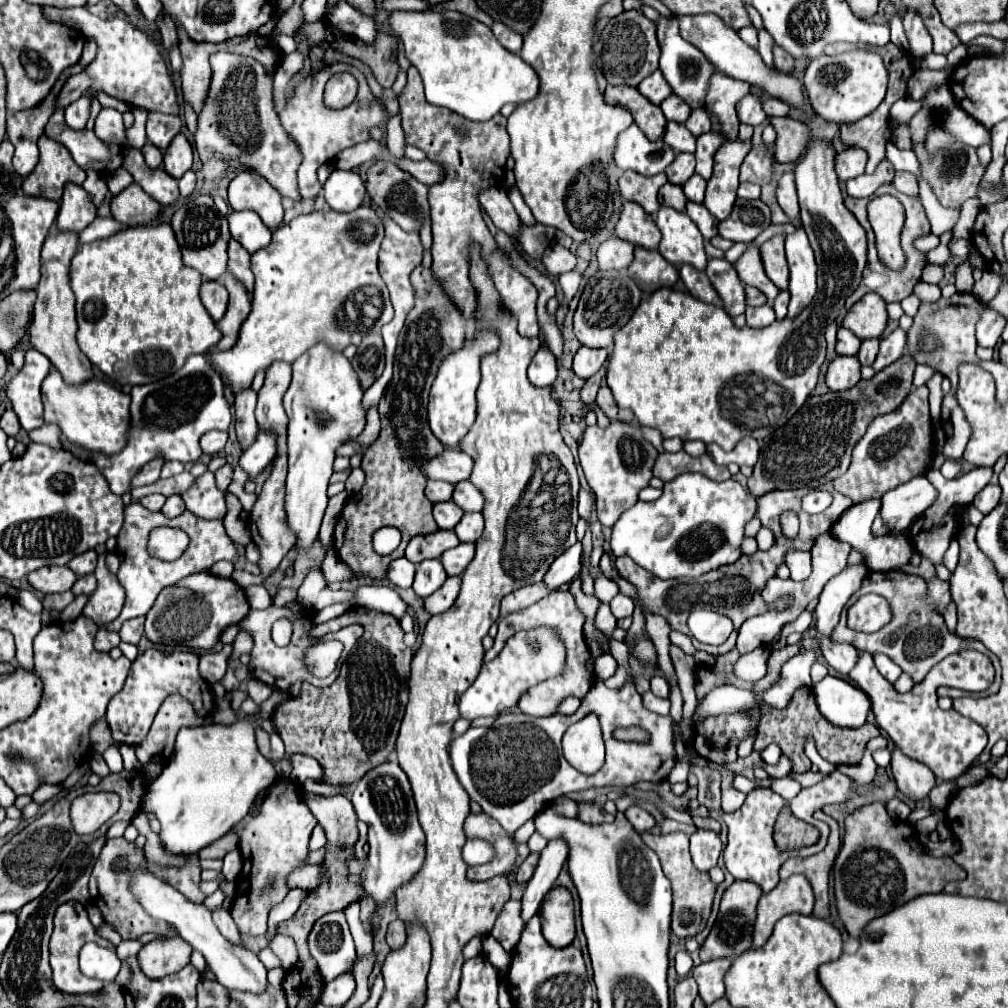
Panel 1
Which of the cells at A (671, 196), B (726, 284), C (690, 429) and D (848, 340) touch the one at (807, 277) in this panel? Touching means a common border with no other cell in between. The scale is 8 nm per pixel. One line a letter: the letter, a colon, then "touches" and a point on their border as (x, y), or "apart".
A: apart
B: apart
C: touches (816, 272)
D: apart

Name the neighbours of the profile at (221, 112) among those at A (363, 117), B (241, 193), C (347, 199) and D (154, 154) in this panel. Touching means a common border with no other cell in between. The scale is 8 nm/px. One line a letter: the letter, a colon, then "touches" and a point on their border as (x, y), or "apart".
A: touches (299, 151)
B: touches (267, 181)
C: apart
D: apart

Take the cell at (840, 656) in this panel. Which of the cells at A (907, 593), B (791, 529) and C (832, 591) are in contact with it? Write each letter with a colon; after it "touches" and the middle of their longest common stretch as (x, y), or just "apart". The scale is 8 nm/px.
A: touches (844, 642)
B: apart
C: touches (820, 632)

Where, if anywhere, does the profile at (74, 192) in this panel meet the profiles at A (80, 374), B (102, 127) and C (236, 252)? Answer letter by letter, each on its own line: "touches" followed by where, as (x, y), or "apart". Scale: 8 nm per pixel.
A: touches (65, 230)
B: apart
C: apart

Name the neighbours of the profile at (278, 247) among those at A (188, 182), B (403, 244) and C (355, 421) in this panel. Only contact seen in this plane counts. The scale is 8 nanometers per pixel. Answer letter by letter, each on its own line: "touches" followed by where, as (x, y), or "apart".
A: apart
B: touches (379, 248)
C: touches (314, 345)

